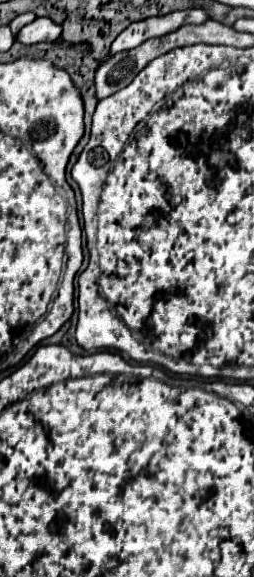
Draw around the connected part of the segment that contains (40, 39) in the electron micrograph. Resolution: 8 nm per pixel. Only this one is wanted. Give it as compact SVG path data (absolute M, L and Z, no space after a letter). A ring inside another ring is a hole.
M36 17L32 23L22 27L16 35L18 43L24 45L34 45L34 43L52 43L60 37L62 27L58 27L52 19L46 17Z

